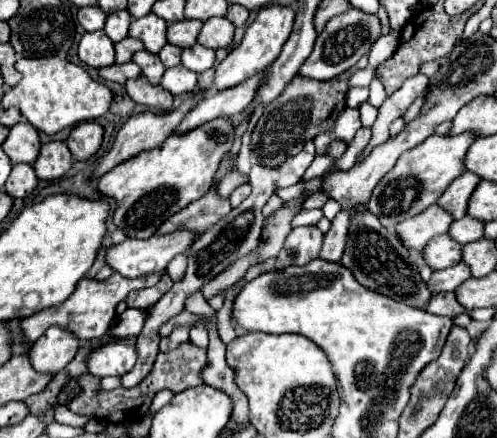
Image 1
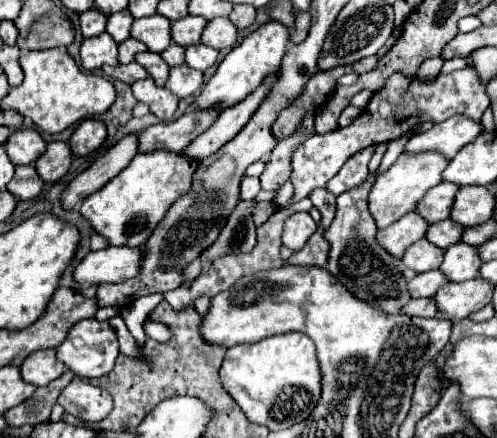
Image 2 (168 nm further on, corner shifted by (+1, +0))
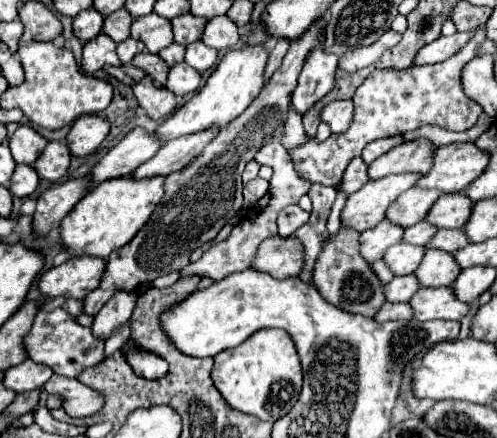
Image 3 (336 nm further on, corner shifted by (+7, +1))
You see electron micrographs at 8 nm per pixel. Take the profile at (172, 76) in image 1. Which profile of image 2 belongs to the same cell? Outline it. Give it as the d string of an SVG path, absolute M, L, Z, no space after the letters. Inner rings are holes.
M186 64L170 68L170 76L168 76L166 88L170 92L174 92L178 98L192 96L200 86L202 86L202 72L200 70L192 70Z

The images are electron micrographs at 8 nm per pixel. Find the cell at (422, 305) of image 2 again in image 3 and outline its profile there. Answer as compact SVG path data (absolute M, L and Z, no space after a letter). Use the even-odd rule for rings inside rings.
M384 303L380 311L374 315L378 323L384 321L406 321L412 319L412 307L408 303Z

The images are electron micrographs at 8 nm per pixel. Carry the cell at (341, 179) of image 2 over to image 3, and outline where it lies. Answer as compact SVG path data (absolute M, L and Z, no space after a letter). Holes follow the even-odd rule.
M401 136L390 137L386 139L380 139L370 142L364 148L361 157L365 163L371 163L374 159L382 156L387 153L393 147L403 143L404 140Z

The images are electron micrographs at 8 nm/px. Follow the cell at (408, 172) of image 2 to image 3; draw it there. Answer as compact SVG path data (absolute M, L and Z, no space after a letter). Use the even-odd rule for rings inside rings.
M402 173L402 175L388 175L378 181L368 181L360 191L346 199L346 205L340 213L342 227L354 231L366 231L376 227L384 217L390 203L416 185L420 175Z

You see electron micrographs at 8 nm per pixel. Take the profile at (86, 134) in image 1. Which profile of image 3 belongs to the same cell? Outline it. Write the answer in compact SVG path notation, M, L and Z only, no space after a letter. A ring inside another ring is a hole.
M82 115L72 125L72 129L66 137L66 145L72 155L86 157L100 147L100 143L106 139L108 131L110 131L108 119L102 119L98 115Z

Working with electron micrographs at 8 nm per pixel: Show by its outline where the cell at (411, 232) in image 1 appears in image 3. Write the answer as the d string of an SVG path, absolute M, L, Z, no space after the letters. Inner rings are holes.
M380 221L376 227L360 233L360 255L372 263L382 259L384 251L402 241L404 229L392 225L390 221Z

